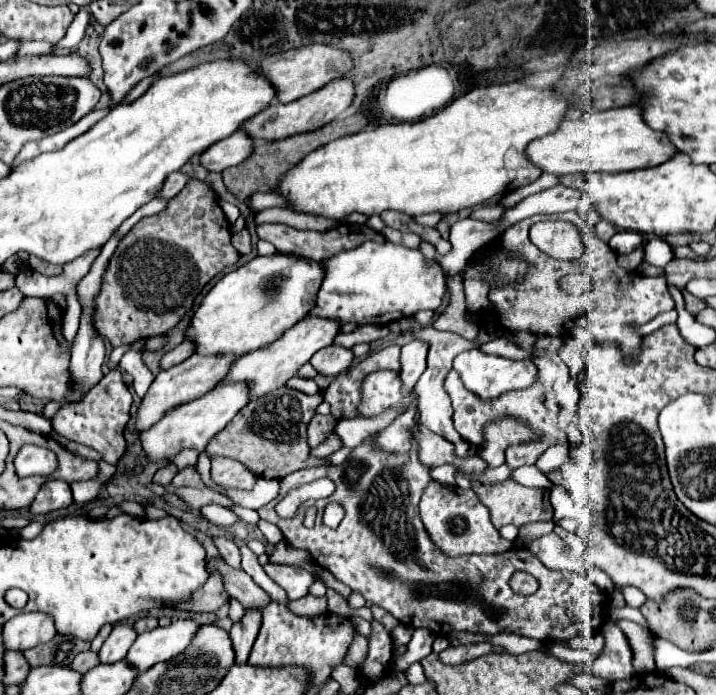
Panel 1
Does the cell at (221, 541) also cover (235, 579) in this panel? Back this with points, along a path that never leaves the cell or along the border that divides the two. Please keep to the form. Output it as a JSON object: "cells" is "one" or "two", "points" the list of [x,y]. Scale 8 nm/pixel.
{"cells":"two","points":[[220,557],[221,559],[223,559],[224,562],[226,562],[226,564],[232,566],[232,568],[241,569]]}

